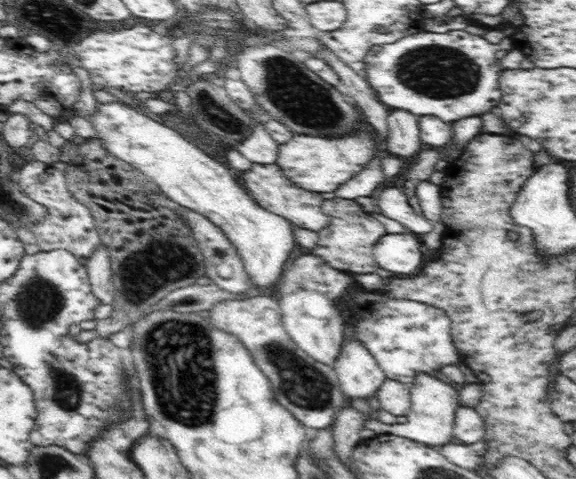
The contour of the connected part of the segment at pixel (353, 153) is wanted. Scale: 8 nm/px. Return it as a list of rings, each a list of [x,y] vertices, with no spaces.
[[[358,128],[343,136],[306,136],[294,134],[290,141],[278,147],[276,164],[282,168],[284,176],[294,184],[308,191],[328,193],[352,179],[354,175],[370,163],[376,150],[376,139],[368,129]]]

